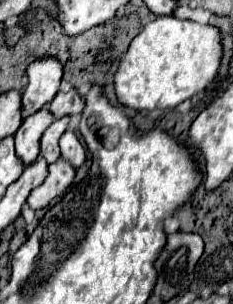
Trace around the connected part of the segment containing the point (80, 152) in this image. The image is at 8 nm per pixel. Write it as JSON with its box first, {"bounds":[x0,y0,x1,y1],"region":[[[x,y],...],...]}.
{"bounds":[60,129,84,169],"region":[[[68,129],[62,137],[60,137],[60,151],[62,151],[62,159],[70,161],[76,169],[84,163],[84,147],[80,143],[80,139],[76,137],[76,133],[72,129]]]}

